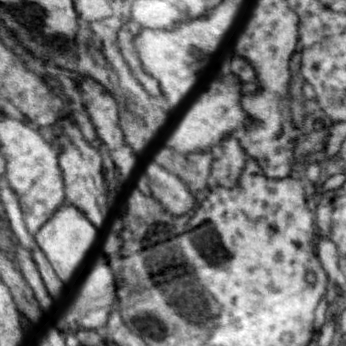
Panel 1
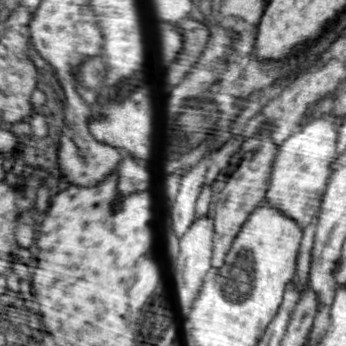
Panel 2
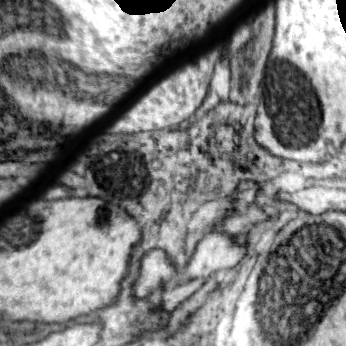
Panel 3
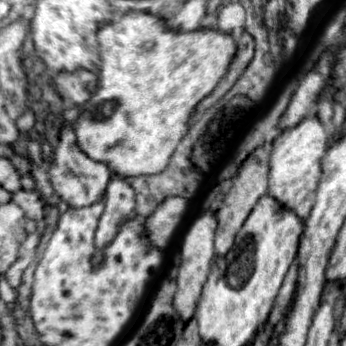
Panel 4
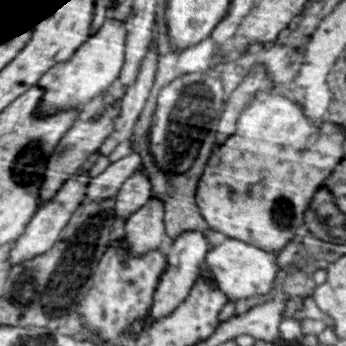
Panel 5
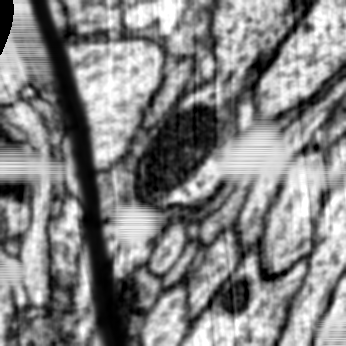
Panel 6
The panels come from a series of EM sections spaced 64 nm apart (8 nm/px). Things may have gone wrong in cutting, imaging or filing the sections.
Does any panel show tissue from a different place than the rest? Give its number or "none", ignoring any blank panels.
3

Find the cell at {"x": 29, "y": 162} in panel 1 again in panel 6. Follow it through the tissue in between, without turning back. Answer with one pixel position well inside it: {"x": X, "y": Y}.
{"x": 289, "y": 237}

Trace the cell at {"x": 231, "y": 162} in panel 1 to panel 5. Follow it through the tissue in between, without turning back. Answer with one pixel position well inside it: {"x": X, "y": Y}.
{"x": 186, "y": 254}

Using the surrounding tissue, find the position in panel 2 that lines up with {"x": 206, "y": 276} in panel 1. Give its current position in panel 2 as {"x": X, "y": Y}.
{"x": 151, "y": 284}

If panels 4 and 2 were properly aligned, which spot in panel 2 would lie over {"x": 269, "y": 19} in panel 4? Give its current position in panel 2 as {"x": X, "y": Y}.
{"x": 224, "y": 10}

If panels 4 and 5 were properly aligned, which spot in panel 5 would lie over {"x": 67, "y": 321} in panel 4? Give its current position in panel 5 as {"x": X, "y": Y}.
{"x": 136, "y": 342}

